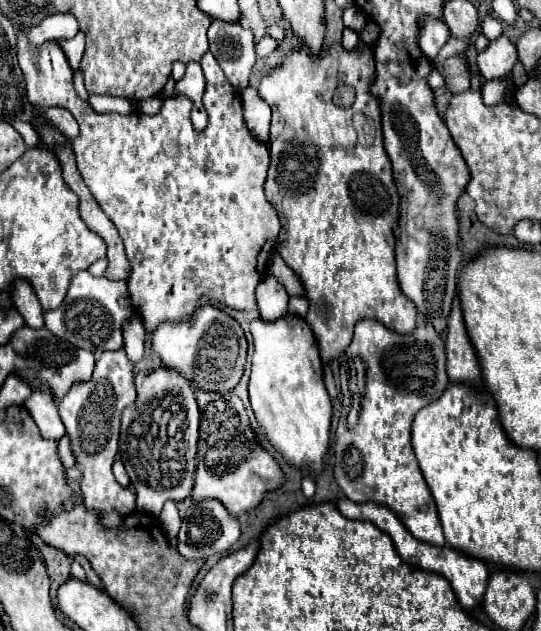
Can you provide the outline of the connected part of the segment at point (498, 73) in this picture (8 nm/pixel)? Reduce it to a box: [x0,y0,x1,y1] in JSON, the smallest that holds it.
[477,34,517,80]

